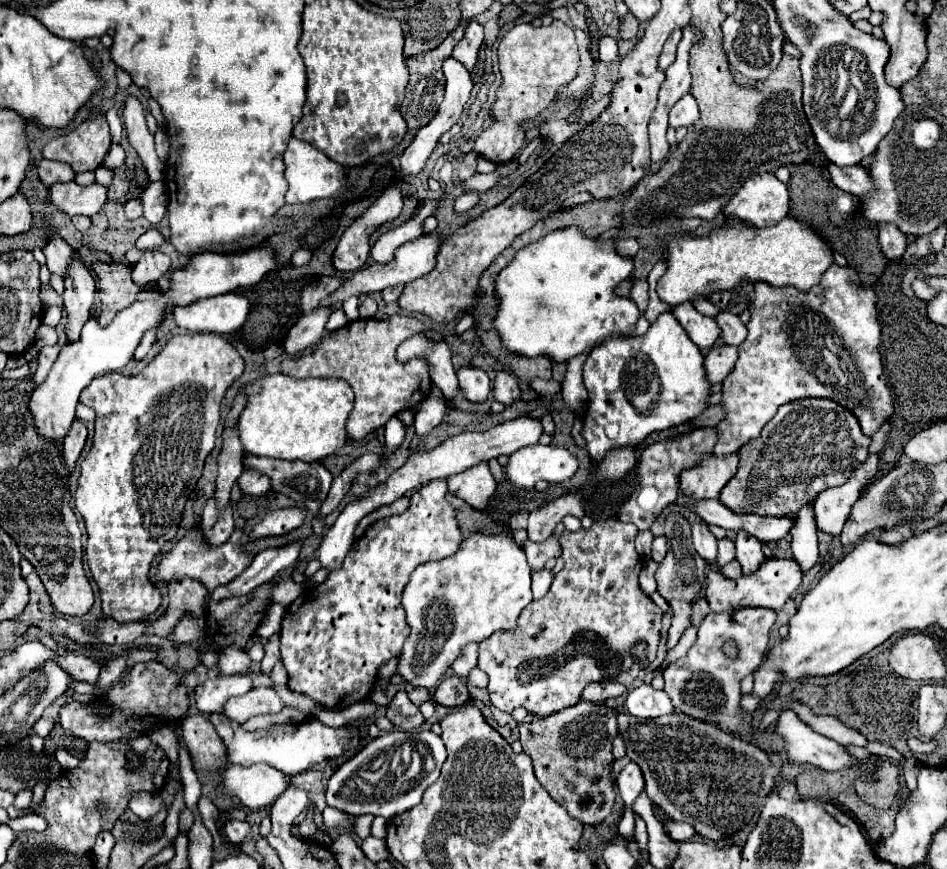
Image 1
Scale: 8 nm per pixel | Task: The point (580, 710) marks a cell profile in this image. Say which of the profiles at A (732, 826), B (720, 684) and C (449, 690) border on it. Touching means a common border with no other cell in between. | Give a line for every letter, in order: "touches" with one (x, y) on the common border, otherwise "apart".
A: touches (617, 723)
B: apart
C: apart

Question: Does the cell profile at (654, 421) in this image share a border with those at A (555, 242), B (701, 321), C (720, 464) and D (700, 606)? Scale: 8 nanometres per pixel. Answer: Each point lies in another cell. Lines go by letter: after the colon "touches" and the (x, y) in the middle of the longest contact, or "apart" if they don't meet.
A: touches (607, 339)
B: touches (685, 331)
C: apart
D: apart

